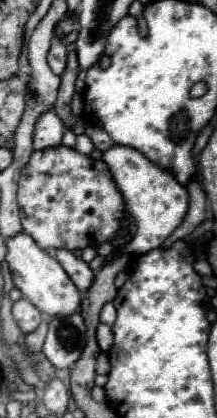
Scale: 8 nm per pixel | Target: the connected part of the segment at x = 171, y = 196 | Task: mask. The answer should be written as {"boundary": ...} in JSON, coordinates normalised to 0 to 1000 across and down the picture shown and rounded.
{"boundary":[[[562,347],[507,352],[479,366],[479,390],[498,395],[525,438],[544,428],[535,447],[571,471],[571,495],[608,514],[608,524],[627,529],[627,557],[618,557],[608,577],[590,577],[562,591],[562,600],[608,605],[608,610],[654,610],[654,605],[682,605],[682,600],[737,591],[765,577],[765,567],[857,519],[857,505],[866,505],[857,447],[839,447],[802,428],[802,419],[719,400],[654,366],[636,366],[627,356],[599,356],[599,352],[562,352]]]}

